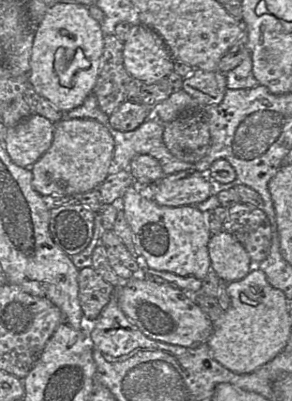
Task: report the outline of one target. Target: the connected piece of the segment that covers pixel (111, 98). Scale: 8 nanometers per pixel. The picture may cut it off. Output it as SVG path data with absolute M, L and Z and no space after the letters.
M115 35L104 36L101 65L92 93L108 116L127 100L127 85L133 78L125 69L123 48L124 42Z

